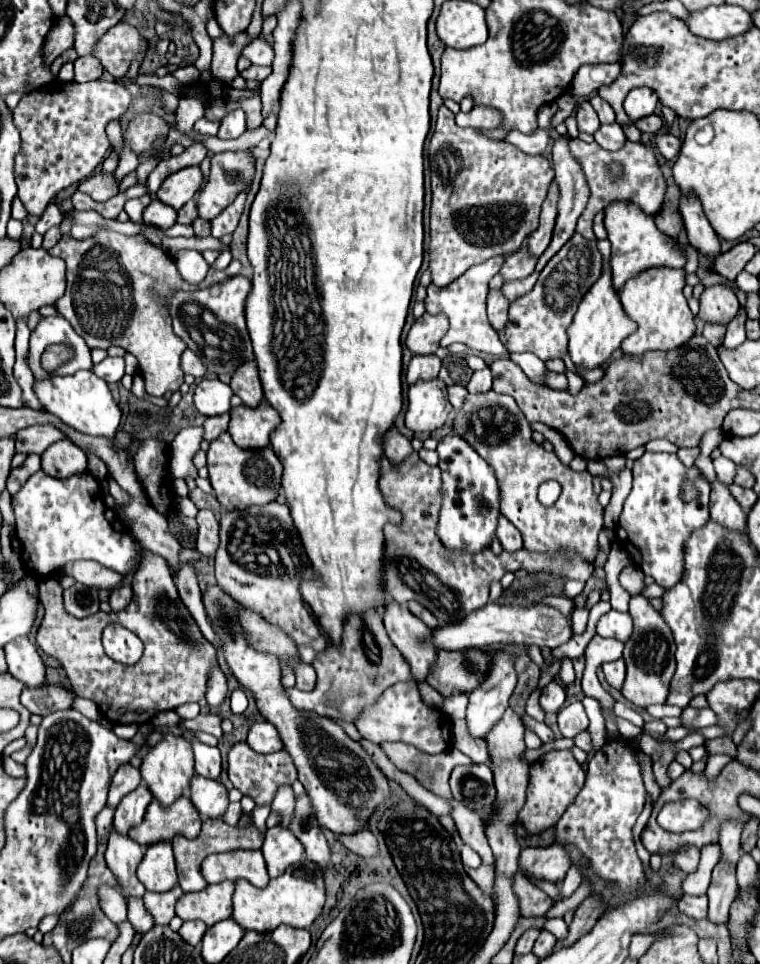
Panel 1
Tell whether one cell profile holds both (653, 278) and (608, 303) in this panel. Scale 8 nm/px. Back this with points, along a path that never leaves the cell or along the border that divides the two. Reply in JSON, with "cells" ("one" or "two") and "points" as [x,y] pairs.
{"cells":"two","points":[[619,290],[619,298],[624,311],[637,323],[636,331],[622,341],[620,351]]}

